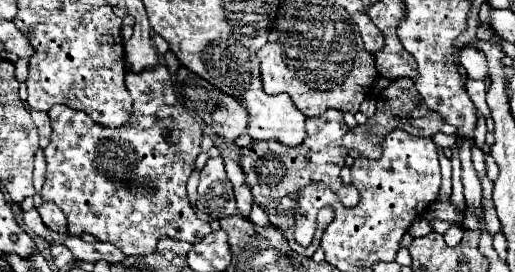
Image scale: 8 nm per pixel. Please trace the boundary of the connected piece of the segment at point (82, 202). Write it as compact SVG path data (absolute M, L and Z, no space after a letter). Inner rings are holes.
M158 64L158 66L154 66L154 68L150 68L150 70L144 70L144 72L140 72L140 74L136 74L136 72L128 72L128 74L126 74L126 88L128 88L128 90L130 90L130 94L132 94L132 102L136 102L136 104L140 104L140 112L134 112L134 114L132 114L132 122L130 122L130 124L128 124L128 126L124 126L124 128L120 128L120 130L108 130L108 128L102 128L102 126L100 126L100 124L96 124L96 122L94 122L94 120L92 120L92 118L90 118L90 116L88 116L88 114L86 114L86 112L82 112L82 110L76 110L76 108L70 108L70 106L66 106L66 104L56 104L56 106L52 106L52 110L50 110L50 112L48 112L48 116L50 116L50 120L52 120L52 140L50 140L50 144L48 144L48 146L46 146L46 148L44 148L44 154L46 154L46 162L48 162L48 168L46 168L46 182L44 182L44 186L42 186L42 200L50 200L50 202L54 202L54 204L58 204L58 208L60 208L60 210L62 210L62 212L64 212L64 216L66 216L66 220L68 220L68 234L70 234L70 236L80 236L80 234L84 234L84 232L86 232L86 234L94 234L94 236L96 236L96 238L98 238L98 240L102 240L102 242L110 242L110 244L114 244L114 246L118 246L118 248L120 248L120 250L122 250L122 252L124 252L124 254L128 254L128 256L130 256L130 254L154 254L154 252L156 252L156 244L158 244L158 240L160 240L160 238L164 238L164 236L168 236L168 238L176 238L176 240L184 240L184 242L190 242L190 244L196 244L196 242L200 242L200 240L202 240L202 238L204 238L204 236L206 236L206 234L210 234L210 232L212 232L212 228L210 228L210 224L208 224L208 222L204 222L204 220L200 220L200 218L198 218L198 216L196 216L196 212L194 212L194 210L192 210L192 206L190 206L190 200L188 200L188 196L186 196L186 180L188 180L188 176L190 176L190 172L192 172L192 166L194 166L194 160L196 160L196 156L198 156L198 154L200 154L200 142L202 142L202 128L200 128L200 124L198 124L198 120L194 120L194 116L192 116L192 114L188 114L188 110L186 110L186 108L184 108L184 106L182 106L182 104L180 104L180 102L178 102L178 98L176 98L176 94L174 94L174 84L172 84L172 76L170 76L170 72L168 72L168 68L166 68L166 66L164 66L164 64ZM110 174L118 174L118 176L124 176L124 178L122 178L122 180L118 180L118 178L112 178L112 176L110 176Z

